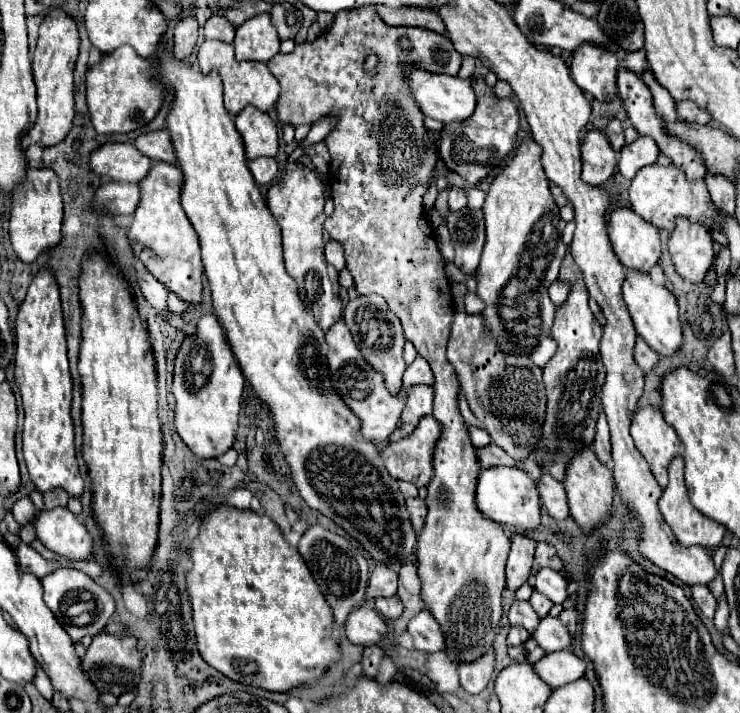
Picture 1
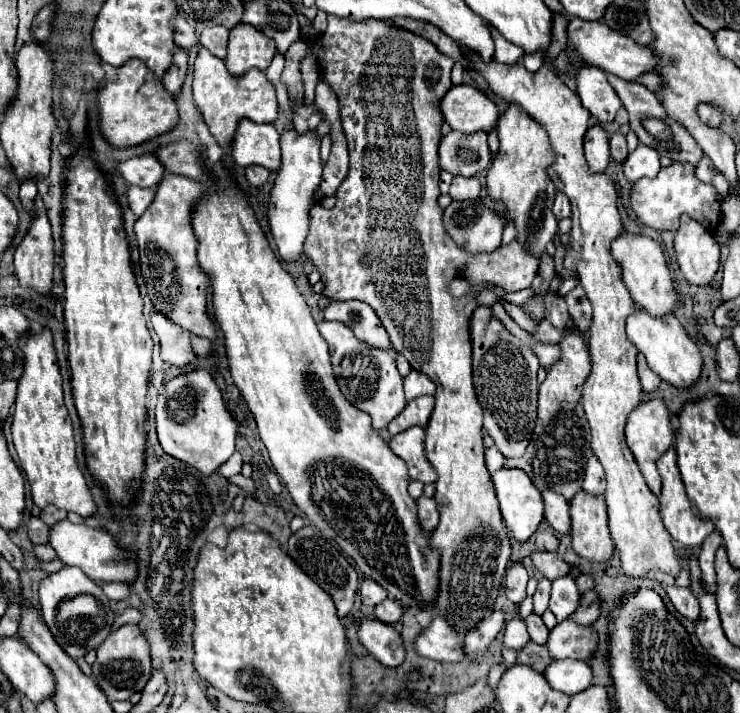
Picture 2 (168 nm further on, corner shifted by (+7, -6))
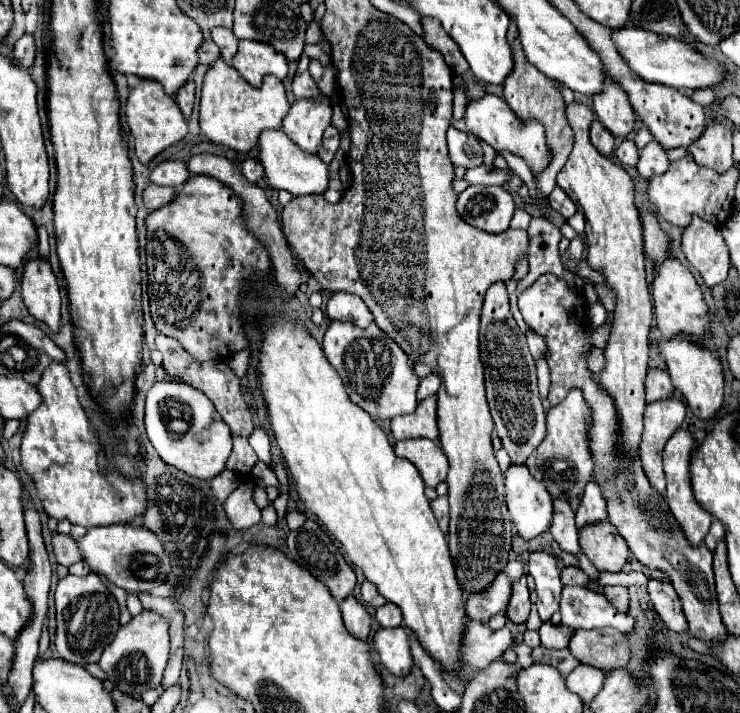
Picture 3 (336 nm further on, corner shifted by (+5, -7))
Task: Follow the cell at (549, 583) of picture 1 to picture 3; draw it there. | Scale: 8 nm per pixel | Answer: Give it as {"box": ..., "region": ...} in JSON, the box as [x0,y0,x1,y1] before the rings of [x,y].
{"box":[560,585,634,633],"region":[[[564,585],[560,615],[562,625],[572,629],[614,627],[622,633],[630,633],[634,627],[634,619],[630,615],[616,611],[602,593],[588,587]]]}

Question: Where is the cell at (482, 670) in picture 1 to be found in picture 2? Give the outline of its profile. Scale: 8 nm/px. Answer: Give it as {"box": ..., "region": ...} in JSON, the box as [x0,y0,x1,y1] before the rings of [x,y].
{"box":[464,610,504,658],"region":[[[502,610],[486,614],[472,630],[468,630],[468,634],[464,638],[466,656],[476,658],[480,652],[486,652],[488,644],[498,636],[502,626],[504,626],[504,612]]]}

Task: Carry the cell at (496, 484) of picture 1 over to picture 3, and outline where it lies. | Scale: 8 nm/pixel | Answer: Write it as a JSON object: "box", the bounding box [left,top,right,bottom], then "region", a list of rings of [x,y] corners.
{"box":[504,465,552,541],"region":[[[510,465],[508,471],[504,473],[504,485],[506,485],[506,507],[512,517],[512,523],[518,529],[518,535],[528,541],[544,533],[552,523],[552,497],[546,491],[546,487],[532,477],[526,465]]]}

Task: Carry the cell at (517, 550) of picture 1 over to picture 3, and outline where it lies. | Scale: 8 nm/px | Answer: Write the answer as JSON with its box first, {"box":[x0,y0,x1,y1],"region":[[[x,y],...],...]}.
{"box":[506,575,532,623],"region":[[[522,575],[518,581],[512,583],[512,595],[510,595],[506,615],[514,623],[524,623],[530,615],[530,607],[532,607],[530,591],[528,591],[528,585],[526,585],[526,575]]]}

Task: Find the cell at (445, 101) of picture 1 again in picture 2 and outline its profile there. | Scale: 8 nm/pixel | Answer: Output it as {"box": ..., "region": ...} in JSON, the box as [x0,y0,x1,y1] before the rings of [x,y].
{"box":[442,84,498,132],"region":[[[460,84],[452,86],[442,100],[444,120],[460,132],[486,132],[496,130],[498,124],[498,108],[494,100],[490,100],[482,90]]]}

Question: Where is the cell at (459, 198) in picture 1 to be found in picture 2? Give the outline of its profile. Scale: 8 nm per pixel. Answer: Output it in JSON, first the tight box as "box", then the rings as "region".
{"box":[450,176,482,200],"region":[[[454,176],[450,184],[450,194],[452,194],[452,200],[466,200],[466,198],[476,198],[480,194],[480,188],[482,184],[478,178]]]}

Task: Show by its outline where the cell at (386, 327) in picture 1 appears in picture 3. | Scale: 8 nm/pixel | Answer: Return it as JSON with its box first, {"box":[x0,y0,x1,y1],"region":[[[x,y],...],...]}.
{"box":[326,293,374,327],"region":[[[334,293],[328,301],[326,309],[330,321],[350,321],[356,327],[368,327],[368,323],[374,321],[372,311],[366,307],[366,303],[352,293]]]}

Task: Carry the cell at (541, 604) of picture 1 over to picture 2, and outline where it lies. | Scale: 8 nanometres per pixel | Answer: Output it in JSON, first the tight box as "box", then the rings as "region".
{"box":[534,578,550,616],"region":[[[540,578],[538,580],[538,590],[534,594],[534,612],[538,616],[542,616],[544,610],[548,608],[548,600],[550,600],[550,580],[548,578]]]}

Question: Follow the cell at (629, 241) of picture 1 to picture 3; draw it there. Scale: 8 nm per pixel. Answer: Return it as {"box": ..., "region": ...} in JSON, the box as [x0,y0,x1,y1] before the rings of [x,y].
{"box":[652,257,710,339],"region":[[[666,257],[662,263],[654,265],[652,269],[652,301],[656,309],[656,327],[660,329],[662,337],[670,339],[678,333],[690,333],[694,337],[702,337],[710,333],[710,321],[706,317],[708,307],[702,299],[702,291],[694,279],[694,275],[674,257]]]}

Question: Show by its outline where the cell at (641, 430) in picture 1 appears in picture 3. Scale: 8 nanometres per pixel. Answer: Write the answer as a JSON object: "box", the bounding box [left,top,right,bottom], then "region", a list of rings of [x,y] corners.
{"box":[640,399,686,493],"region":[[[662,399],[646,405],[644,413],[644,433],[640,443],[640,461],[650,485],[664,493],[666,481],[662,471],[662,451],[666,441],[678,431],[684,421],[686,407],[678,399]]]}

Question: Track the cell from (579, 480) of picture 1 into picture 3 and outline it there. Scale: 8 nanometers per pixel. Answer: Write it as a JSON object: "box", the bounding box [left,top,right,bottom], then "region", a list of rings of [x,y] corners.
{"box":[580,519,630,571],"region":[[[608,519],[580,529],[580,547],[600,571],[622,571],[630,555],[626,541],[614,531],[614,525]]]}

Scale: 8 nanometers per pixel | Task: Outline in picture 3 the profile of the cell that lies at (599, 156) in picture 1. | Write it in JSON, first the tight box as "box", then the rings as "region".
{"box":[590,119,616,157],"region":[[[596,119],[592,121],[592,127],[590,127],[590,141],[598,149],[600,155],[610,157],[614,153],[614,147],[616,147],[614,135],[610,135],[610,131]]]}

